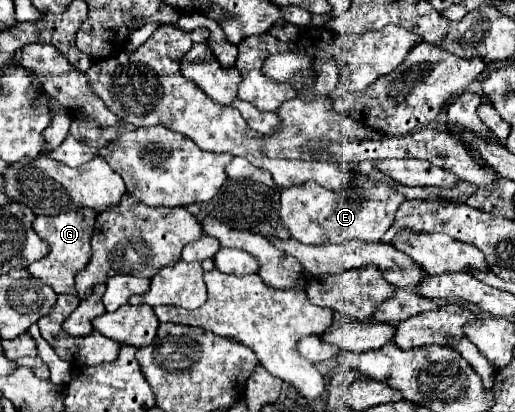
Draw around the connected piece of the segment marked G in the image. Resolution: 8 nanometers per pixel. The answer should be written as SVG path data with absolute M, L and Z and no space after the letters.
M82 208L80 212L66 212L58 216L36 216L32 228L50 246L50 252L28 266L30 276L38 278L42 284L48 284L56 294L76 294L74 276L90 260L90 236L94 230L94 218L96 214L90 208Z

